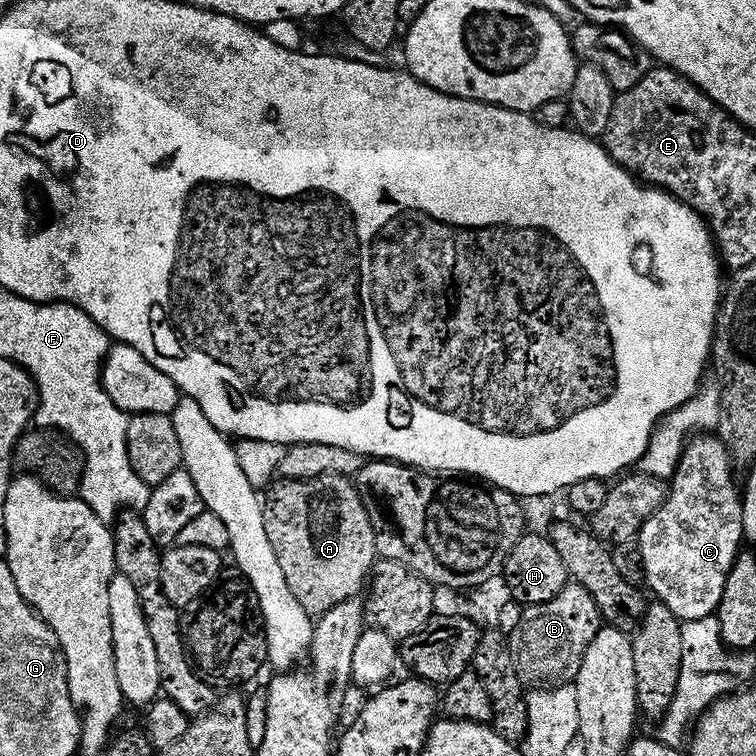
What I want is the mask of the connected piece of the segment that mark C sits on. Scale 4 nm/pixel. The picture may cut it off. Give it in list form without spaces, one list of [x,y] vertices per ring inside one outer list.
[[[700,434],[695,437],[685,448],[678,470],[672,476],[670,487],[668,488],[668,498],[664,501],[664,505],[658,510],[658,514],[654,514],[654,518],[650,518],[650,522],[646,522],[646,526],[641,530],[638,537],[638,543],[642,550],[642,562],[646,566],[646,574],[648,575],[647,587],[652,587],[652,592],[657,601],[665,604],[681,622],[694,619],[702,619],[707,616],[717,615],[720,603],[722,602],[722,594],[726,590],[726,578],[730,574],[730,570],[734,566],[734,562],[741,554],[744,539],[744,498],[742,495],[741,485],[736,484],[736,476],[732,473],[734,469],[734,461],[732,455],[728,453],[728,447],[720,441],[719,435],[716,434]]]

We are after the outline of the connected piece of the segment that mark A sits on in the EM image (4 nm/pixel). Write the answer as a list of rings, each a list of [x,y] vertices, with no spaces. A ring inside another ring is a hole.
[[[331,472],[322,478],[309,480],[281,479],[267,489],[264,517],[266,535],[270,538],[270,546],[274,546],[278,566],[282,566],[286,586],[290,586],[294,598],[302,602],[302,610],[306,610],[308,616],[325,616],[327,612],[334,610],[334,606],[357,599],[365,591],[372,570],[378,563],[376,535],[360,492],[349,477],[336,476]]]

